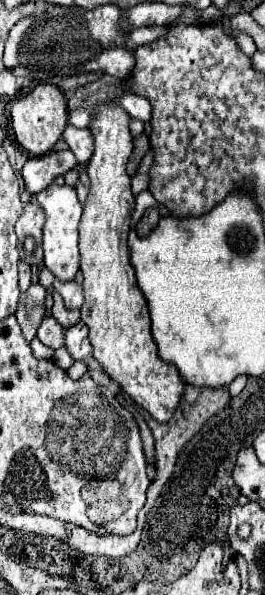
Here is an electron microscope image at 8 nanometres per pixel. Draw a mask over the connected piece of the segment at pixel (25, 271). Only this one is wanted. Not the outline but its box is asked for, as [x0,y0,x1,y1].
[19,262,31,292]

